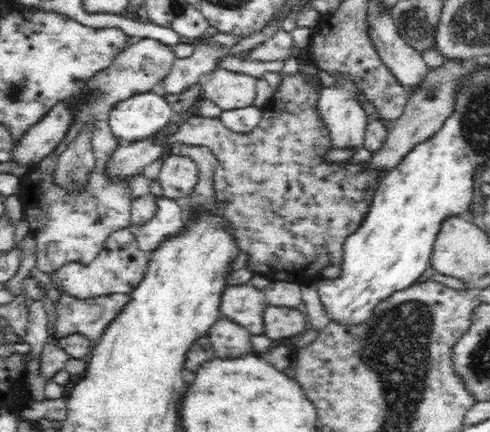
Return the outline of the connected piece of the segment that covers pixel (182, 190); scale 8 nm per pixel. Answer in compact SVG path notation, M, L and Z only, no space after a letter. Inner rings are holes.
M170 156L163 160L157 181L162 187L163 196L176 200L192 194L198 184L197 164L186 156Z

